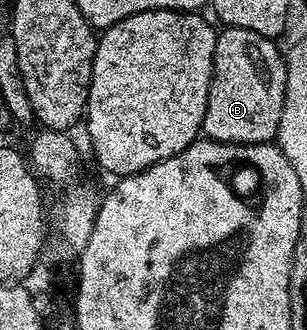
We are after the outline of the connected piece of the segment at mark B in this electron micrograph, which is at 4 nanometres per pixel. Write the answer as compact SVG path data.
M236 26L226 27L216 37L215 67L211 73L209 100L202 128L202 133L212 142L257 144L271 142L278 135L283 111L283 93L287 87L287 63L284 51L279 51L275 45L272 39Z

